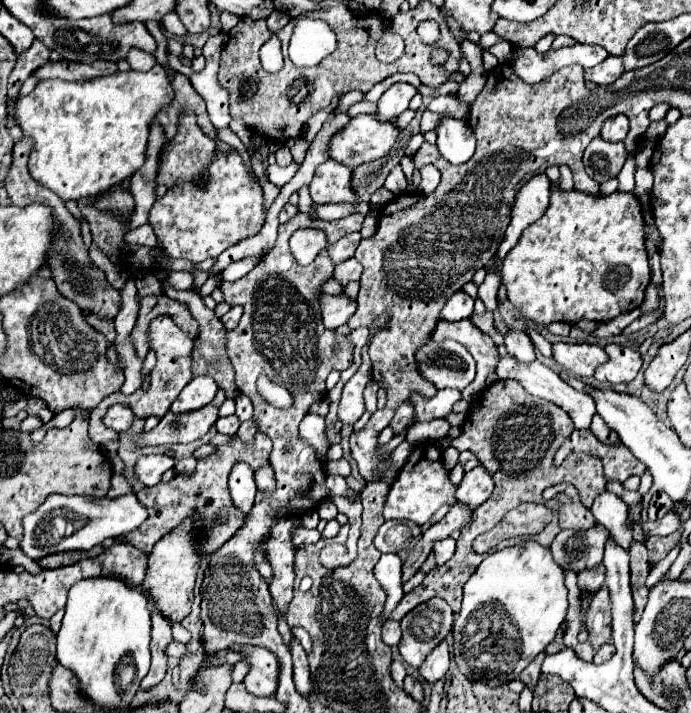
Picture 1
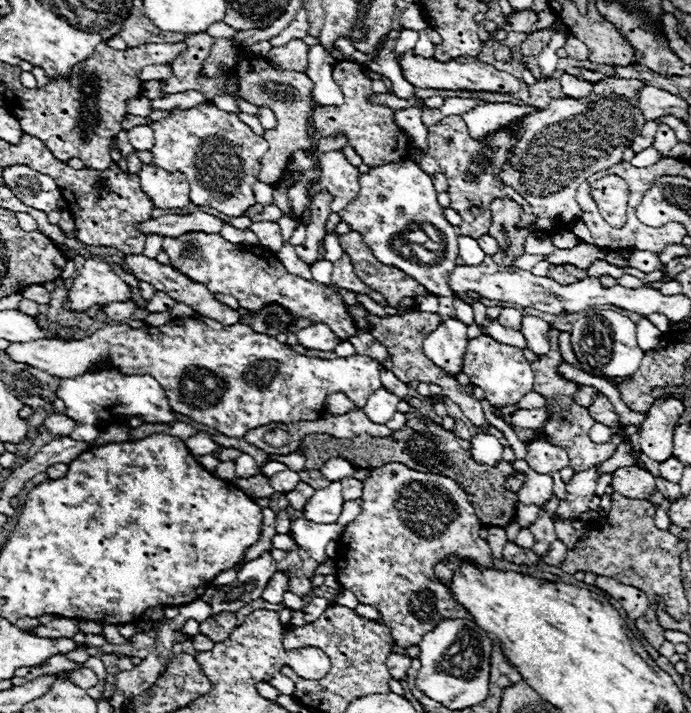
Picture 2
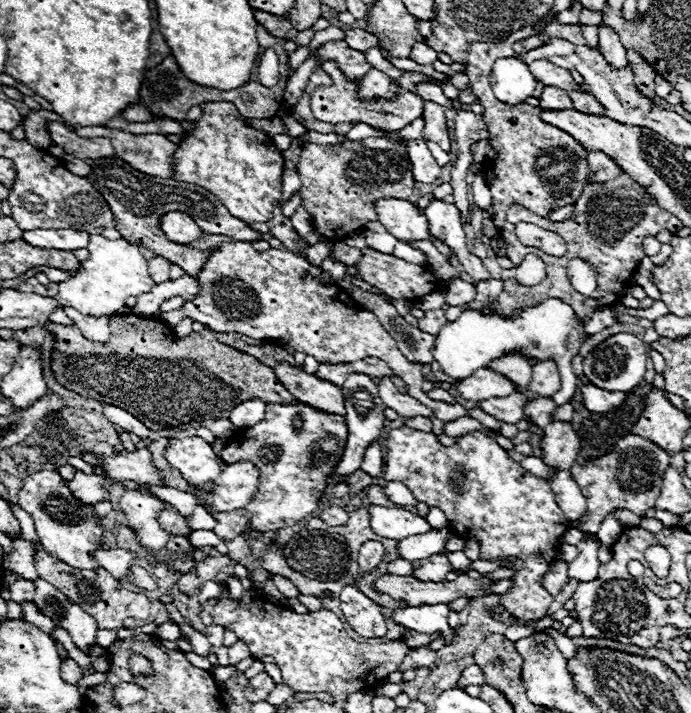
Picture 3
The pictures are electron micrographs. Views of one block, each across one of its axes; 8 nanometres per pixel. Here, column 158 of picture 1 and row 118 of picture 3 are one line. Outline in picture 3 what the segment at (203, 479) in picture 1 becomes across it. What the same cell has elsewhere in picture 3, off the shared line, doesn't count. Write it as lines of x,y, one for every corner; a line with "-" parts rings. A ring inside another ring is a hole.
534,24
524,26
522,30
510,34
510,38
500,42
474,42
468,50
468,66
466,74
470,78
470,86
484,106
484,122
490,132
490,150
484,158
484,180
494,198
494,216
492,222
496,228
502,228
506,222
506,212
512,204
520,204
538,216
546,216
550,210
574,204
584,190
584,180
576,174
588,174
588,152
564,130
552,128
540,120
540,108
530,106
526,102
518,106
508,106
500,102
488,84
488,76
492,72
494,60
502,56
512,56
512,44
524,40
526,36
538,36
542,30
534,28

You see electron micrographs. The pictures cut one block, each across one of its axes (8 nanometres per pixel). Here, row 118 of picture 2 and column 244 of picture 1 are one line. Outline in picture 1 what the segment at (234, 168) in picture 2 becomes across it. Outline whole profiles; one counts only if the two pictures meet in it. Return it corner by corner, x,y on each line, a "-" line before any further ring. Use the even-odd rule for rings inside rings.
234,148
228,154
216,150
216,158
206,166
206,174
204,182
186,182
168,188
150,208
148,224
154,228
158,244
170,258
186,258
190,262
218,258
226,248
256,236
264,224
262,184
254,182

